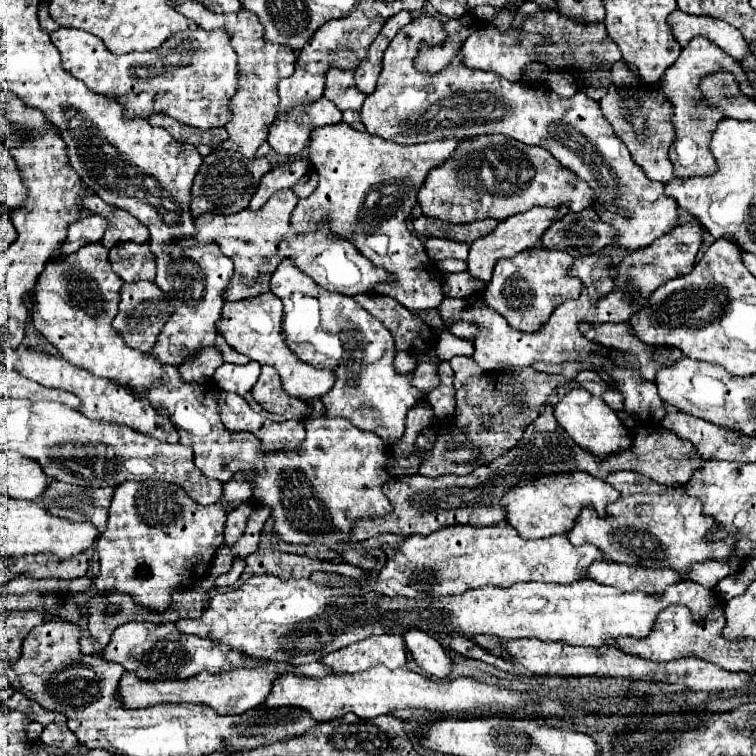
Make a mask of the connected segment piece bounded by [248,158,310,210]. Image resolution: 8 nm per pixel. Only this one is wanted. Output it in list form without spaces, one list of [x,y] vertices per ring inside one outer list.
[[[302,158],[302,160],[296,160],[296,162],[290,162],[290,164],[286,164],[286,166],[278,166],[278,168],[274,168],[274,170],[270,170],[266,176],[262,176],[260,186],[258,186],[256,194],[252,196],[248,208],[250,208],[250,210],[262,208],[274,192],[284,190],[284,188],[292,188],[294,182],[296,182],[298,178],[302,178],[308,170],[310,170],[310,162],[304,160],[304,158]]]

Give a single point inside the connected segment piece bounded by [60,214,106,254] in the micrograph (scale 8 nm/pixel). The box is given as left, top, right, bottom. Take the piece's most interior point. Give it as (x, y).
(89, 230)

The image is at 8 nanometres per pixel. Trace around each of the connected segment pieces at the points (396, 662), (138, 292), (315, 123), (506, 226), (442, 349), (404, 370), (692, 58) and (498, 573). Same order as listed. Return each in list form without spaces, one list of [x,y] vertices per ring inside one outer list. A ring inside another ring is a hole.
[[[382,634],[370,636],[358,644],[350,644],[338,652],[326,654],[322,660],[332,672],[360,672],[372,666],[388,666],[388,668],[404,668],[406,666],[406,648],[404,638],[398,634]]]
[[[130,282],[122,286],[122,300],[120,300],[120,310],[114,318],[114,330],[122,334],[122,340],[126,344],[134,346],[136,350],[150,352],[150,344],[156,342],[162,326],[166,320],[174,314],[174,306],[170,304],[170,296],[162,292],[154,282]]]
[[[326,96],[318,98],[314,104],[302,104],[302,108],[290,108],[290,112],[282,112],[270,126],[268,144],[284,156],[300,154],[308,142],[310,132],[320,126],[338,124],[342,120],[342,112],[334,102],[326,100]]]
[[[532,208],[528,212],[522,212],[518,216],[510,216],[506,220],[502,220],[498,224],[498,228],[488,234],[486,238],[480,238],[476,242],[472,242],[470,246],[470,254],[468,254],[468,272],[474,280],[482,280],[482,282],[490,282],[492,278],[492,270],[494,270],[494,264],[500,260],[500,258],[510,258],[510,256],[516,256],[518,252],[522,250],[528,250],[530,246],[534,246],[540,236],[544,234],[544,230],[554,222],[554,220],[560,220],[564,214],[562,210],[558,208]]]
[[[444,330],[438,336],[438,344],[436,344],[436,356],[440,360],[450,360],[454,356],[472,356],[474,354],[474,344],[470,340],[462,340],[454,334],[450,334],[450,330]]]
[[[398,352],[394,358],[394,368],[400,374],[412,374],[416,368],[416,356],[412,356],[408,352]]]
[[[698,36],[694,40],[690,40],[690,44],[686,44],[686,48],[682,48],[678,60],[664,72],[662,80],[660,80],[660,90],[664,92],[664,96],[674,104],[672,108],[672,120],[674,120],[674,134],[676,140],[670,148],[670,162],[674,164],[674,176],[682,176],[690,178],[690,176],[710,176],[710,172],[714,172],[716,160],[710,154],[710,132],[714,132],[714,128],[718,126],[718,120],[724,120],[724,116],[718,116],[716,108],[706,108],[706,104],[702,104],[702,100],[698,100],[698,80],[702,80],[702,76],[708,76],[710,72],[720,72],[722,68],[726,68],[726,72],[734,72],[734,78],[738,80],[738,86],[742,88],[742,92],[746,92],[746,96],[754,98],[754,90],[740,66],[738,60],[730,60],[730,56],[726,56],[726,52],[722,52],[716,44],[710,44],[710,40]],[[682,142],[692,142],[694,152],[692,156],[682,156],[676,148],[682,146]]]
[[[450,526],[442,528],[440,532],[428,534],[428,536],[408,536],[400,546],[382,546],[386,554],[386,564],[380,570],[376,578],[362,578],[356,584],[364,586],[364,592],[376,592],[384,596],[434,596],[434,594],[462,594],[472,588],[480,586],[500,586],[508,588],[518,582],[556,582],[556,584],[572,584],[576,580],[582,580],[582,570],[588,568],[596,560],[608,560],[604,554],[600,554],[598,548],[592,544],[572,546],[566,536],[550,536],[550,538],[538,538],[538,540],[522,540],[518,532],[514,532],[512,526]]]

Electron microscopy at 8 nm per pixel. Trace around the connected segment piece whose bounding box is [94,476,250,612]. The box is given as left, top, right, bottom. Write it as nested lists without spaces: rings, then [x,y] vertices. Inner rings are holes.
[[[246,476],[228,480],[222,500],[210,506],[196,504],[180,486],[168,482],[120,484],[112,496],[108,528],[98,538],[100,576],[94,580],[94,586],[102,594],[118,590],[130,594],[142,606],[152,606],[158,612],[168,610],[172,592],[200,578],[224,542],[228,502],[244,502],[246,498],[250,498],[250,480]]]

